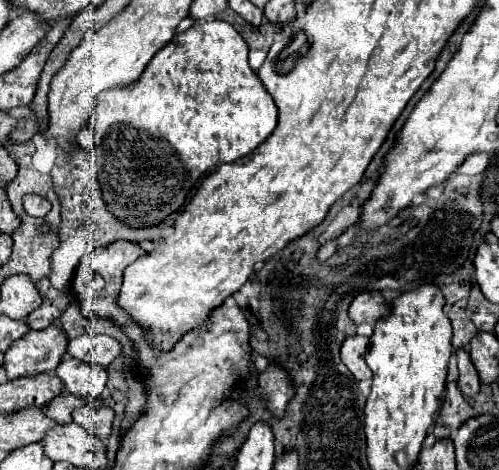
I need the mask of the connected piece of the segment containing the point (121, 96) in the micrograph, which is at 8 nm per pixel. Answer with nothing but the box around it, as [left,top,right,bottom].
[93,20,277,230]

